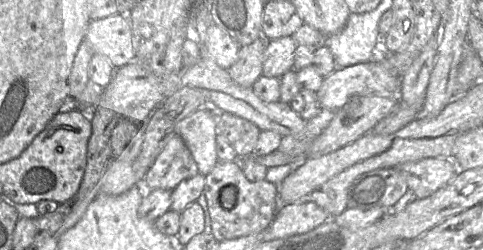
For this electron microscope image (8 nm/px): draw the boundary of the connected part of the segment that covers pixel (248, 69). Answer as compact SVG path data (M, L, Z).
M262 35L253 43L240 48L237 61L228 69L231 78L238 85L252 88L262 75L263 57L268 42Z

